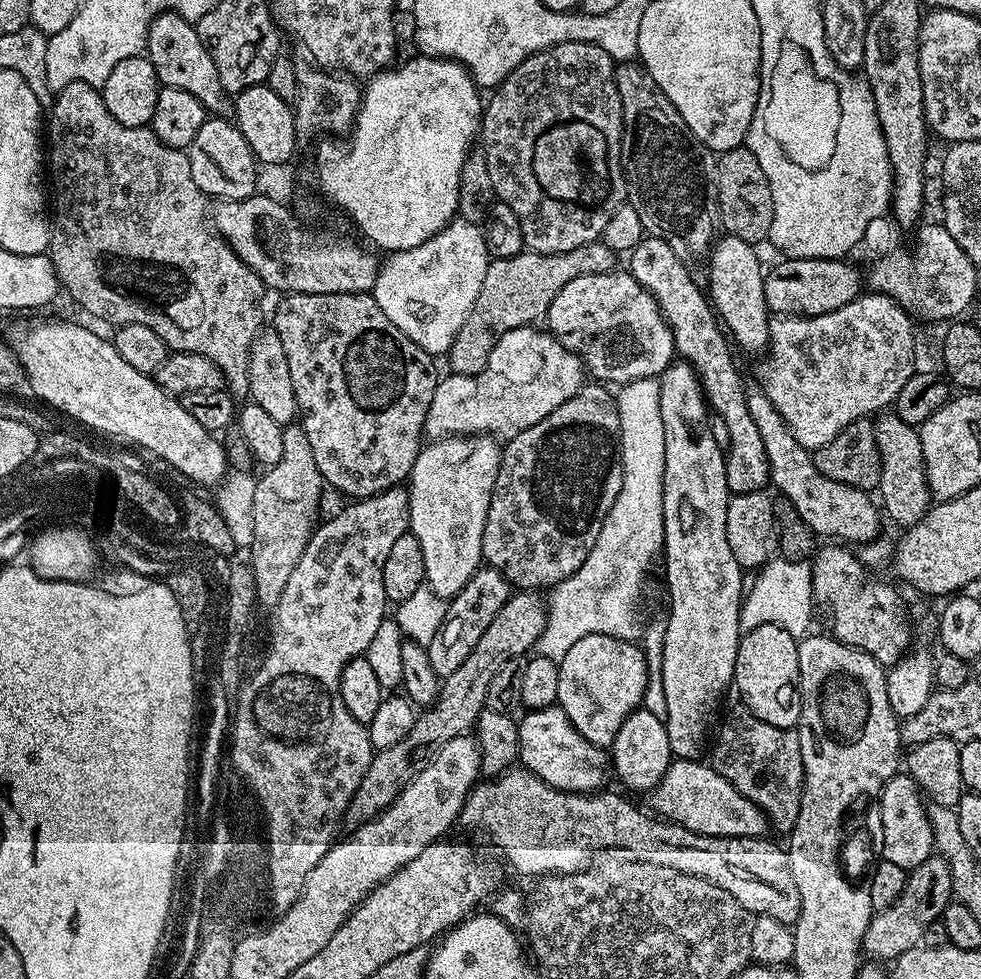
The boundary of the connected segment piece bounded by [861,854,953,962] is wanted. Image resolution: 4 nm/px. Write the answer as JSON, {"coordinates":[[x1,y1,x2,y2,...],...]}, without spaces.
{"coordinates":[[939,854,926,858,922,866,908,872,906,886,891,906,879,909,873,915,863,936,861,944,863,953,871,959,890,962,907,949,919,947,926,928,943,917,946,906,952,902,952,892,953,879,950,877,947,860]]}

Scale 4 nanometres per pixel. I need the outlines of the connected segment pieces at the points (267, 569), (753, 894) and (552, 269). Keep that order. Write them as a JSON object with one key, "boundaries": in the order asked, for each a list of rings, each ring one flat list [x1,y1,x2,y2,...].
{"boundaries":[[[296,422,284,428,282,434,282,458,267,469,264,477,260,476,254,486,254,542,250,547,250,573,256,579,254,589,259,603,275,606,282,598,282,590,286,590,286,581,294,574,294,566,298,566,298,558,308,545,308,539,317,527,316,515,320,512,320,495,326,492,324,476,318,470,318,462,314,462,314,450,310,450,310,438,306,430]],[[513,766,504,772,501,776,494,776,485,779,483,782,477,783,470,795,464,800,464,809,460,811,458,817,459,827,469,828,472,832,481,832,482,835,488,836,488,840,508,859,508,864,516,872,521,872,524,876,536,876,535,878,543,878,545,876,561,876,562,874,574,874,582,872,589,864,593,863,597,854,608,854,611,848,621,848,621,853,627,854,629,857,635,858,642,864,653,864,659,868,669,868,675,872,681,872,687,876,697,876,703,880,710,881,714,886,718,886,722,890,726,890,726,894,730,894,733,898,738,898,738,902,744,909,752,913,753,917,765,916,766,918,774,918,778,922,789,926,795,925,796,919,800,917,800,899,798,898,797,887,794,886,794,876,790,874,790,866,788,865,788,853,783,847,780,848,776,844,771,844,768,838,758,836,703,836,697,832,691,832,678,824,665,822,660,818,653,818,647,811,639,812,630,801,624,796,619,796,616,792,608,792,609,790,601,790,591,794,586,792,563,792,554,786,550,786,546,782,542,782,542,778,538,778,531,770,523,766]],[[602,242,578,246,578,250,570,250,562,254,538,254,525,250,514,258,492,260,486,270,482,290,472,307,472,313,469,314,468,321,462,326,462,330,458,330,450,350,446,354,446,361,448,360,449,366,452,367,449,369,458,376,478,374,486,366,490,350,496,345,498,338,502,334,506,334,506,330,526,328,543,321,547,317,550,302,554,302,558,290,562,290,562,286,566,286,566,282,586,274,606,274,613,271,617,267,616,260,618,260,618,253,610,250,610,246,606,246]]]}

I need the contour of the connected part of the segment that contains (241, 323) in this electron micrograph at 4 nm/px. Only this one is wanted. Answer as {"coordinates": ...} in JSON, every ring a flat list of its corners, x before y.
{"coordinates":[[70,82,65,88,55,93,50,104,52,113,46,116,46,164,52,167,52,188,56,191,56,216,51,217,52,240,48,244,48,252,53,262,59,280,59,287,72,295,76,304,81,304,90,315,100,315,104,320,113,320,113,325,141,324,150,326,154,334,166,342,172,352,193,352,202,354,202,358,210,358,224,375,227,391,233,397,248,396,248,363,250,350,257,336,262,331,260,325,260,311,264,308,266,289,258,274,240,260,238,254,222,239,219,232,210,227,210,200,194,182,190,174,190,158,187,151,166,146,152,132,151,127,135,128,122,126,110,110,106,110,101,89,93,88,86,82]]}

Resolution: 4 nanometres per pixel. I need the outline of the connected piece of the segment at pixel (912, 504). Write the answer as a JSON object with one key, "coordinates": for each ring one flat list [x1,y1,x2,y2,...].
{"coordinates":[[885,410,875,417,874,438,878,442,878,454,882,462,878,489,879,503,887,519,889,516,894,523,901,524,901,529,907,530,917,524,934,503,926,478,920,433,913,425,902,422,902,418,898,418,895,411]]}

